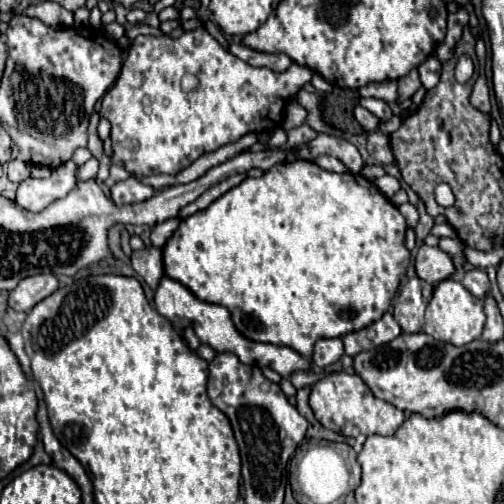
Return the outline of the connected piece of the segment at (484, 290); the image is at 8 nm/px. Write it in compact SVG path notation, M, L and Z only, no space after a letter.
M468 270L464 274L464 280L462 284L478 298L478 300L484 300L486 294L490 294L490 280L488 280L488 274L484 270Z

